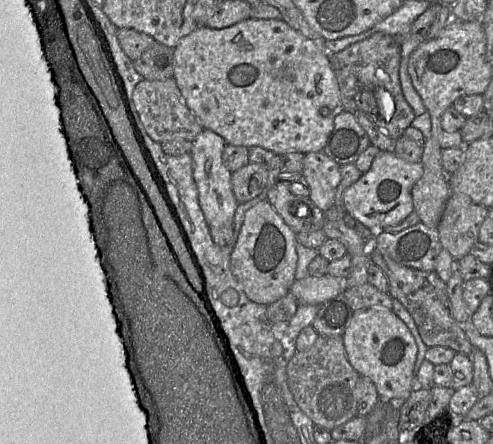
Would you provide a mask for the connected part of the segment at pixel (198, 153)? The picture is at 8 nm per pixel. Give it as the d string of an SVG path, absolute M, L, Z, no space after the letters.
M203 129L192 141L190 150L199 204L208 226L222 226L232 223L239 204L231 184L232 172L228 170L222 160L225 145L226 142L221 136L211 130Z

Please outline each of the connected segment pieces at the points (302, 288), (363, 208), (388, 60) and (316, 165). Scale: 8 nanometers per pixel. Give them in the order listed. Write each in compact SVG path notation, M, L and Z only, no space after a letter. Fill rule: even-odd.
M328 274L322 276L307 276L294 280L290 287L298 303L317 305L343 293L347 288L347 278L334 277Z
M380 151L370 169L344 191L344 207L353 219L370 230L397 225L414 211L411 190L422 175L421 162L407 162L392 152Z
M382 32L330 54L340 91L341 110L366 114L390 138L397 140L416 117L407 103L399 80L401 46L399 39Z
M322 151L309 152L304 155L301 174L309 185L311 201L321 210L328 210L341 180L340 165Z

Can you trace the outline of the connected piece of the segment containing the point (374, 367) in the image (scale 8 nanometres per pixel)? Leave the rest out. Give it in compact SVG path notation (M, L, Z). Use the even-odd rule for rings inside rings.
M373 306L353 312L342 335L348 361L376 386L380 400L402 402L416 385L417 344L405 323L391 309Z

